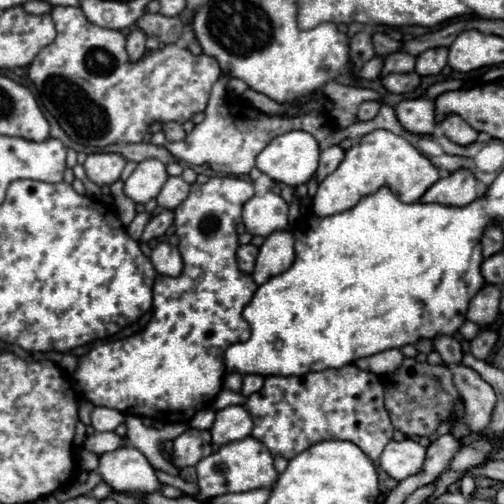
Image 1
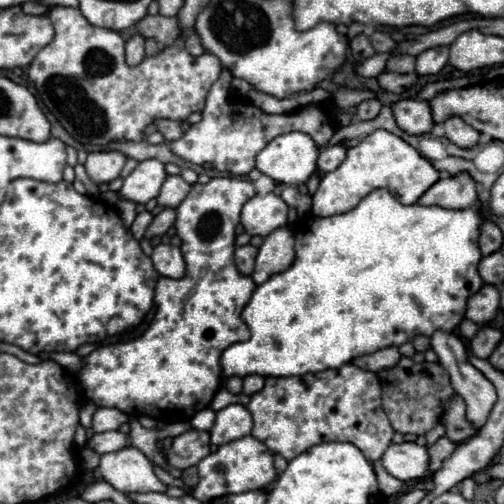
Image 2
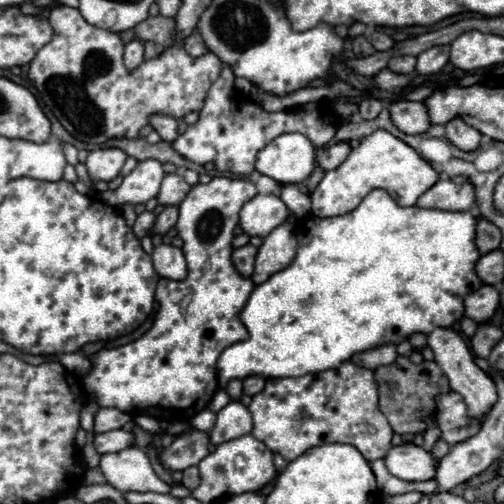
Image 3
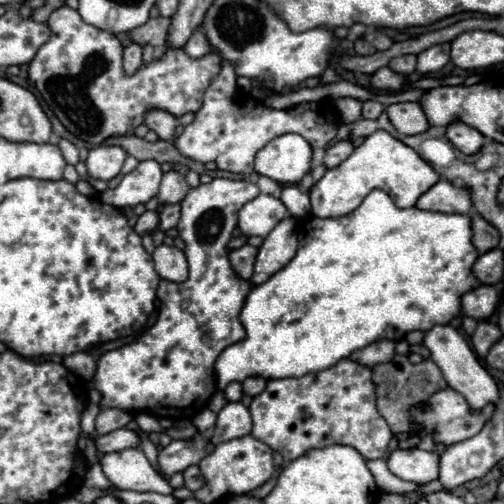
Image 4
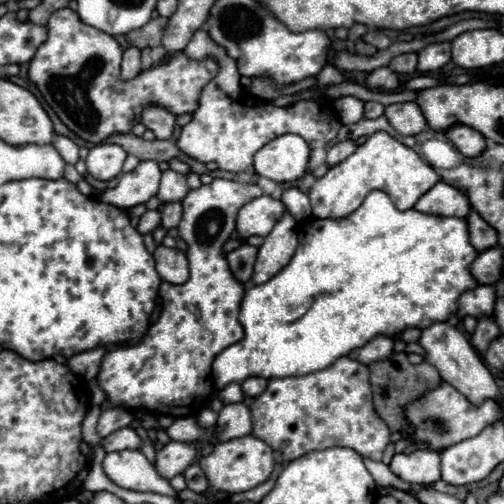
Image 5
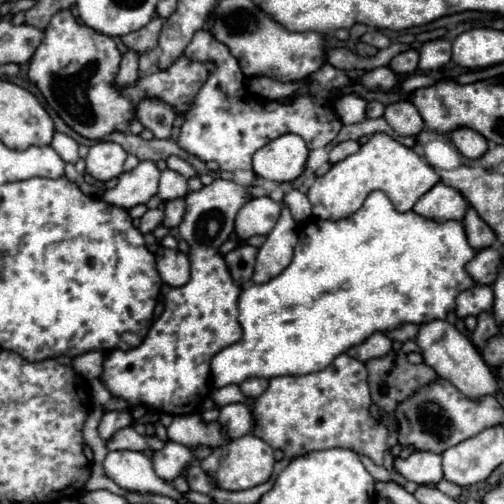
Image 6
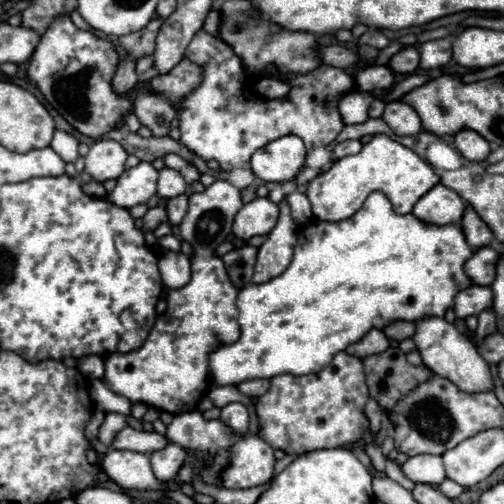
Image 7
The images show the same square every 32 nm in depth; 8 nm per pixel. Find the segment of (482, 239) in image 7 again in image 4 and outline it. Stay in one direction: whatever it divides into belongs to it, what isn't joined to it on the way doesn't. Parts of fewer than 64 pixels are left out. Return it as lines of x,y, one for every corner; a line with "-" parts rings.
472,214
472,244
476,246
476,250
480,250
480,254
492,250
498,246
500,234
498,230
488,224
480,214

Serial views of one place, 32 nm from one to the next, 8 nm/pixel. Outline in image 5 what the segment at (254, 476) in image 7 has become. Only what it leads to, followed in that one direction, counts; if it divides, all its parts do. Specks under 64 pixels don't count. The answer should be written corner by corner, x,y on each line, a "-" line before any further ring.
248,434
242,438
234,438
234,440
216,444
212,454
208,454
206,458
200,460
200,468
204,470
204,474
210,482
208,498
214,502
216,492
236,494
236,492
244,492
244,490
250,490
250,488
266,482
274,470
274,456
272,456
272,448
268,444
264,444
260,438

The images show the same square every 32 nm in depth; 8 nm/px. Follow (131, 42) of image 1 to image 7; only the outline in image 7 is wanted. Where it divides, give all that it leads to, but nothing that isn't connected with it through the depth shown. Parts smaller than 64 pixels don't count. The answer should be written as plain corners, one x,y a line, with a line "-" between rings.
126,56
122,60
122,64
118,66
118,70
116,70
114,78
112,78
112,88
114,88
114,92
118,96
124,96
124,94
128,94
128,92
134,90
136,82
138,82
134,66
136,66
136,62
130,56

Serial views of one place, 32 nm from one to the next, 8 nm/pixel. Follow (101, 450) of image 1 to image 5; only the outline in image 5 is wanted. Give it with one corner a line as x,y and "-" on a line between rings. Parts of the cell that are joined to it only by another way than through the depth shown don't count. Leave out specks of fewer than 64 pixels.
122,428
122,430
116,430
112,436
108,436
108,440
102,440
102,446
106,448
106,452
140,450
142,438
132,428

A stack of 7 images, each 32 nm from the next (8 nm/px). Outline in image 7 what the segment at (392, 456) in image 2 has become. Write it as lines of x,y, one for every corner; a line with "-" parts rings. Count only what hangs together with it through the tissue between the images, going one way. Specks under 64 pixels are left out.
432,454
408,458
402,464
402,472
412,482
424,482
424,484
432,484
432,486
438,486
446,480
442,456
432,456

